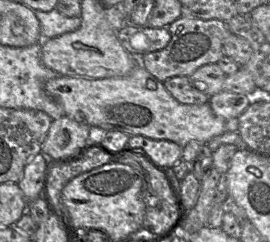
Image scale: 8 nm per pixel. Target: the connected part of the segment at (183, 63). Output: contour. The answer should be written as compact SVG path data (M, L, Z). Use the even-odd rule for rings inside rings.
M180 17L168 26L168 30L171 40L167 46L141 57L141 64L162 83L175 76L189 77L201 66L217 63L224 57L223 42L231 34L221 20L202 20L192 17Z

